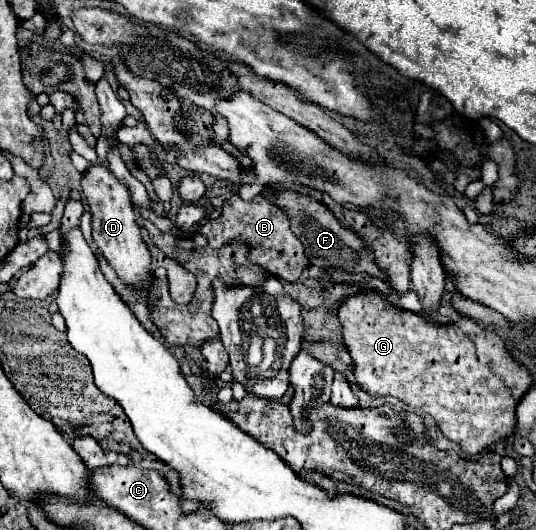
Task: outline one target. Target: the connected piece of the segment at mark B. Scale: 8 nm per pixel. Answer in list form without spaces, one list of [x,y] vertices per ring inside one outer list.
[[[231,193],[231,197],[225,201],[221,215],[213,223],[205,223],[201,227],[201,233],[207,237],[211,247],[219,247],[223,243],[229,243],[231,239],[247,241],[251,245],[251,261],[289,283],[297,281],[301,273],[309,267],[309,259],[303,251],[301,241],[291,233],[287,215],[279,209],[279,205],[267,201],[263,195],[257,195],[251,201],[243,201],[239,193]]]

